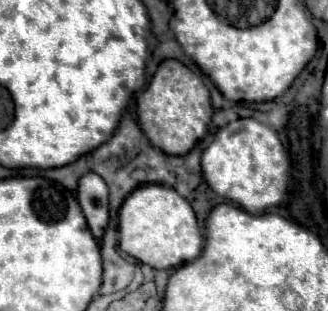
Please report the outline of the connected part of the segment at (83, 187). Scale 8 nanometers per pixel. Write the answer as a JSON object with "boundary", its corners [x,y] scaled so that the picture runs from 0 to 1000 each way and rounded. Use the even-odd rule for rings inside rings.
{"boundary":[[[271,550],[241,576],[235,646],[253,672],[265,723],[290,768],[314,762],[320,723],[332,711],[332,608],[314,569]]]}

